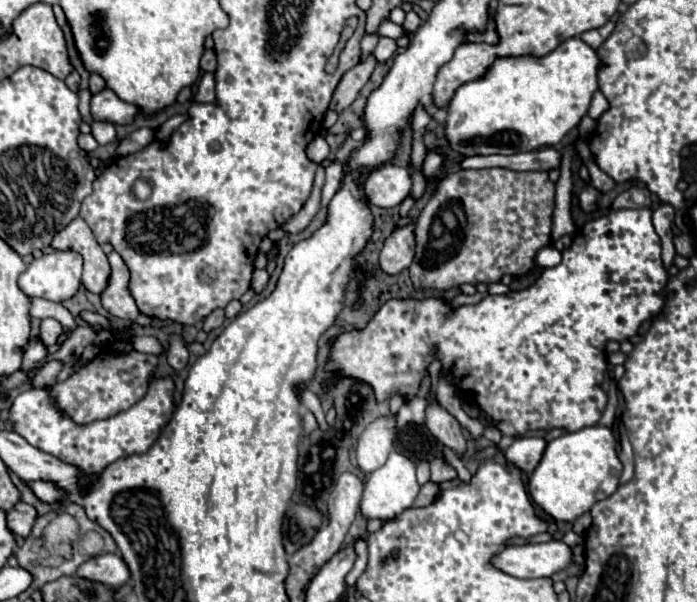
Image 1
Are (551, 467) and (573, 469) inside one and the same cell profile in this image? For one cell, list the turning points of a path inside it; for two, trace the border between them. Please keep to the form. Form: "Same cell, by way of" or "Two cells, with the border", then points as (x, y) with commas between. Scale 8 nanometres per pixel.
Same cell, by way of (561, 468)

